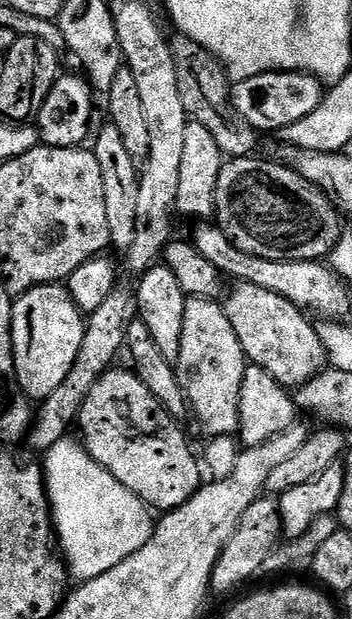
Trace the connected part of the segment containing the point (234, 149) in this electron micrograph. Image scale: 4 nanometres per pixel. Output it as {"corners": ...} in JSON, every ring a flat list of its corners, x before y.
{"corners":[[181,37,174,46,174,64,178,72,178,88,182,96,182,104,186,108,191,121,202,124,214,140,218,140,218,148,228,158,247,158,256,146,257,131,238,116,232,107,230,97,230,79,220,59,206,48,190,38]]}

